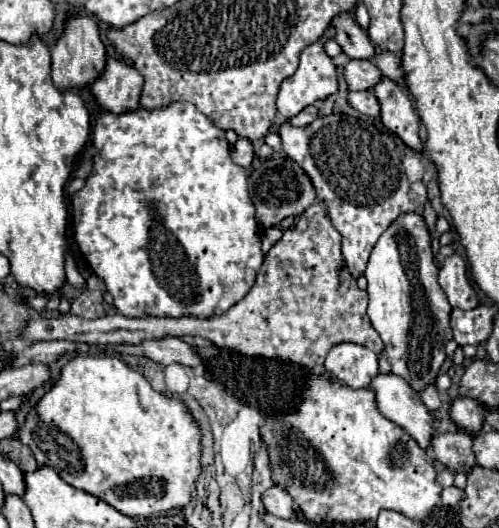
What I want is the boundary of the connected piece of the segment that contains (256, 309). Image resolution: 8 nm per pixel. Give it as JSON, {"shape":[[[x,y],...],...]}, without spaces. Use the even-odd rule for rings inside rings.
{"shape":[[[322,202],[312,204],[298,222],[284,230],[282,238],[270,248],[250,292],[230,310],[210,318],[128,318],[118,312],[106,312],[100,318],[86,320],[72,312],[52,318],[36,318],[24,324],[20,338],[26,342],[40,340],[70,340],[94,346],[140,344],[144,340],[160,340],[170,336],[200,336],[220,348],[230,348],[246,356],[280,358],[302,364],[310,370],[320,370],[324,358],[334,344],[354,342],[380,354],[384,344],[372,328],[366,314],[368,294],[356,286],[356,280],[346,270],[340,252],[340,234],[326,218]]]}

